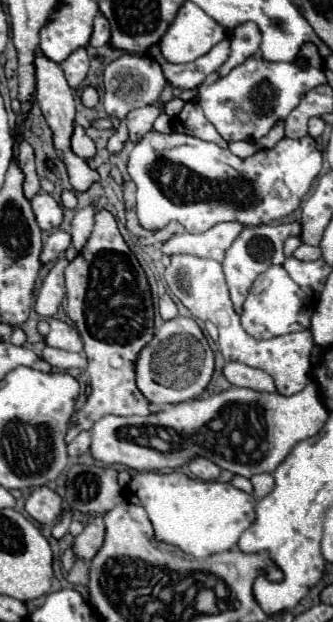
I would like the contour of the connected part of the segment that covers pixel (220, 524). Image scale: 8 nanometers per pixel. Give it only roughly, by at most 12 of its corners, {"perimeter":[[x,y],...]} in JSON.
{"perimeter":[[177,471],[137,473],[125,497],[159,541],[233,549],[257,499]]}

